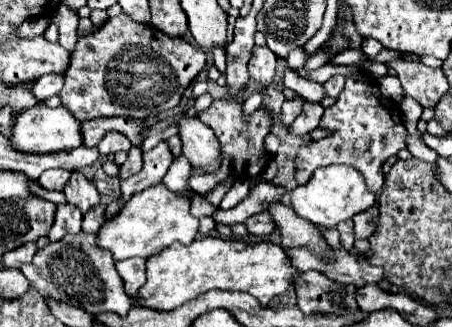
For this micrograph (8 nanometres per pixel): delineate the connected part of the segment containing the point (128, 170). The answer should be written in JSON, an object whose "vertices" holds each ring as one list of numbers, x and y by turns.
{"vertices":[[129,149,127,161,119,167,119,179,127,179,141,169,141,149]]}

